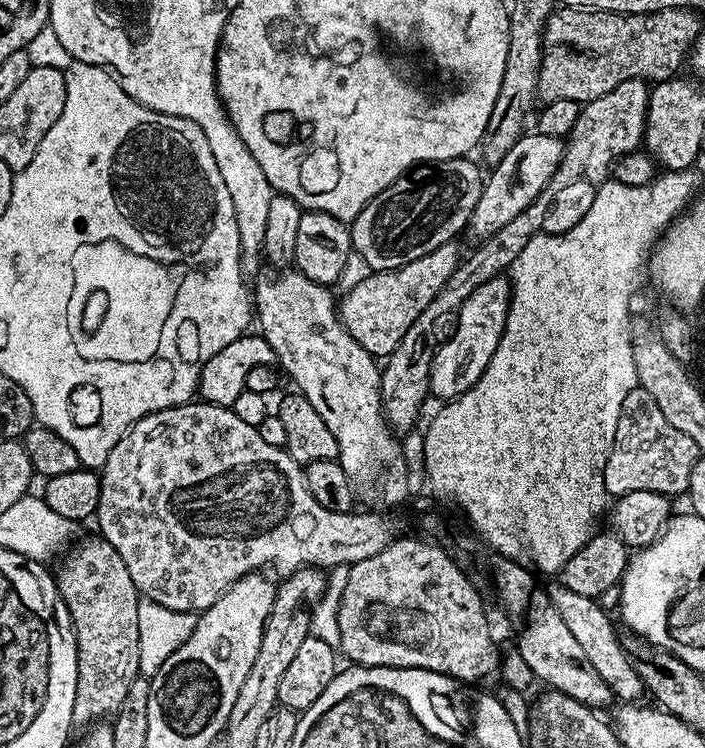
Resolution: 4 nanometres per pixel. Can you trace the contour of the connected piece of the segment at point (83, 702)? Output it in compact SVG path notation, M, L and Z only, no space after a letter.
M102 538L95 539L84 540L80 545L77 543L67 553L69 556L65 555L59 561L60 569L55 569L54 572L56 589L60 591L60 597L64 600L72 619L72 633L76 635L78 682L72 711L72 727L76 730L87 730L93 724L119 712L126 694L130 694L130 686L141 675L138 606L142 597L136 591L134 578L130 578L130 570L126 570L126 562L122 562L122 554L118 554L118 550L110 546L110 542Z

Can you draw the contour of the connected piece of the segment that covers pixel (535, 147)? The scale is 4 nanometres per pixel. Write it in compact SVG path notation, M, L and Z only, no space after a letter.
M525 134L520 137L514 146L510 146L510 154L502 158L487 173L484 181L484 189L478 198L478 206L474 206L470 221L470 232L480 236L476 238L487 238L493 236L506 222L518 218L535 200L538 194L554 178L558 166L564 157L565 141L558 138L546 138L539 134Z

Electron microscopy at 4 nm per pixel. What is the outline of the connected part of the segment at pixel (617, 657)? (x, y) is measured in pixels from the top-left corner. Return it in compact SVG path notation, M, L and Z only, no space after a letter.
M559 582L547 585L546 591L554 610L558 610L562 622L566 622L566 627L570 629L570 635L586 653L590 666L594 666L594 671L601 676L602 682L610 686L613 697L620 702L639 701L645 691L644 683L626 654L621 635L616 634L611 618L604 613L604 608L600 605L603 603L597 598L586 598L586 594L577 594L575 590L569 590L565 584Z

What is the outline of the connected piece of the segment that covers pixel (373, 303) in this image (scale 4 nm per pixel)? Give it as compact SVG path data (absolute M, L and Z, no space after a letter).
M449 242L438 246L430 254L422 258L414 258L401 268L391 268L385 272L369 271L358 286L347 289L344 297L339 297L338 311L340 321L345 330L362 346L362 350L369 352L371 356L386 358L402 342L402 334L410 330L414 318L434 302L438 290L454 274L454 270L460 265L462 251L459 243Z

